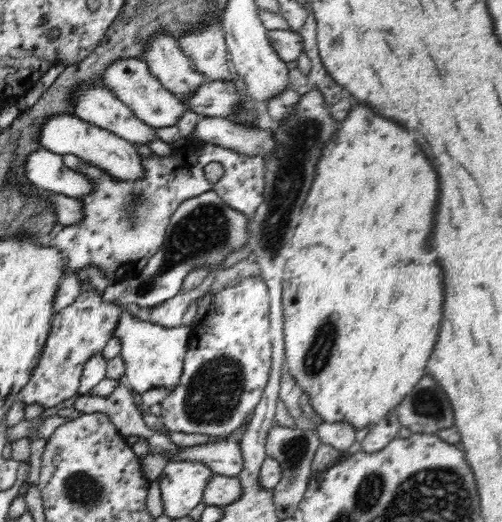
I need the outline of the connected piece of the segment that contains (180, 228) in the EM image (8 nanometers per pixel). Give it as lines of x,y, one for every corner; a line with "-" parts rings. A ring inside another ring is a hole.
214,190
204,192
203,194
192,196
191,198
181,201
177,208
173,211
170,221
166,226
166,235
163,244
159,247
159,250
147,261
145,268
141,269
141,272
136,277
127,278
126,280
119,280
118,282
110,282
100,294
102,302
105,304
114,304
115,306
121,306
125,308
127,304
137,304
141,307
155,307
156,304
164,303
165,300
169,300
173,295
177,295
184,276
191,270
191,268
197,265
211,265
213,267
213,273
216,268
214,266
228,253
231,252
236,246
243,243
249,243
249,229
246,228
246,218
236,210
233,210

